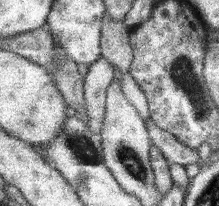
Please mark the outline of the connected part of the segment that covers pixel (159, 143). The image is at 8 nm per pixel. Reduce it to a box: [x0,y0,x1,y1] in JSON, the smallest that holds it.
[147,120,203,166]

